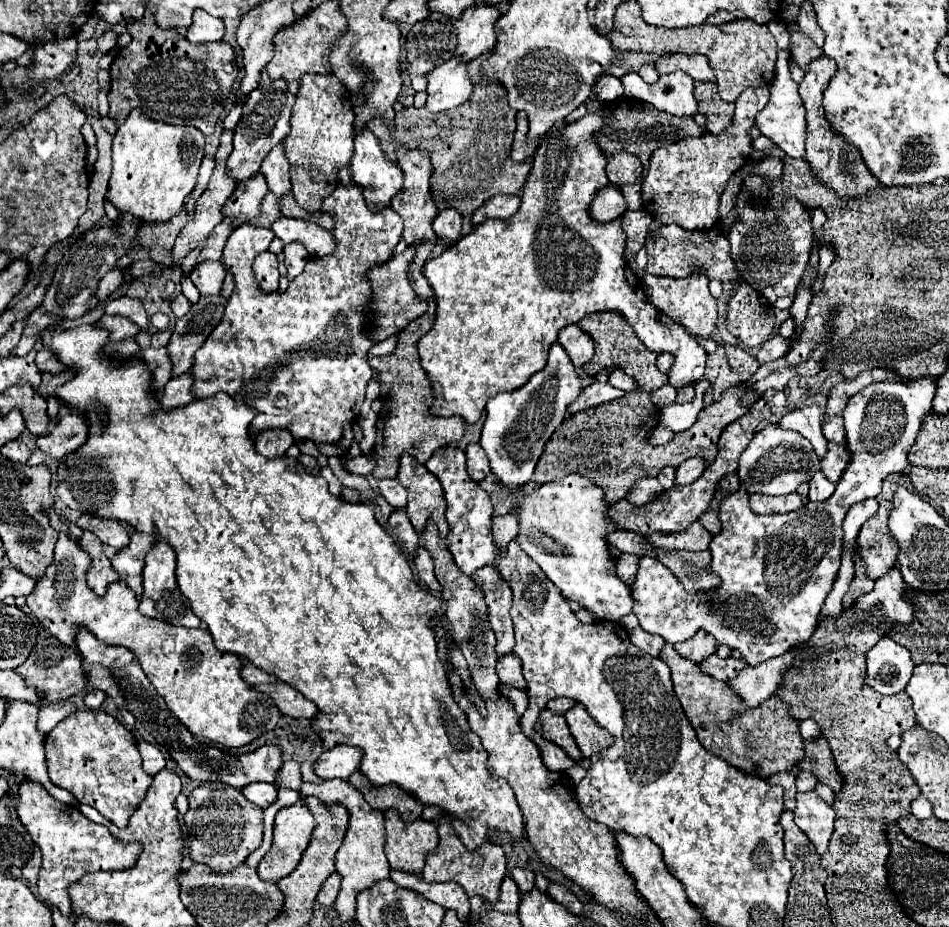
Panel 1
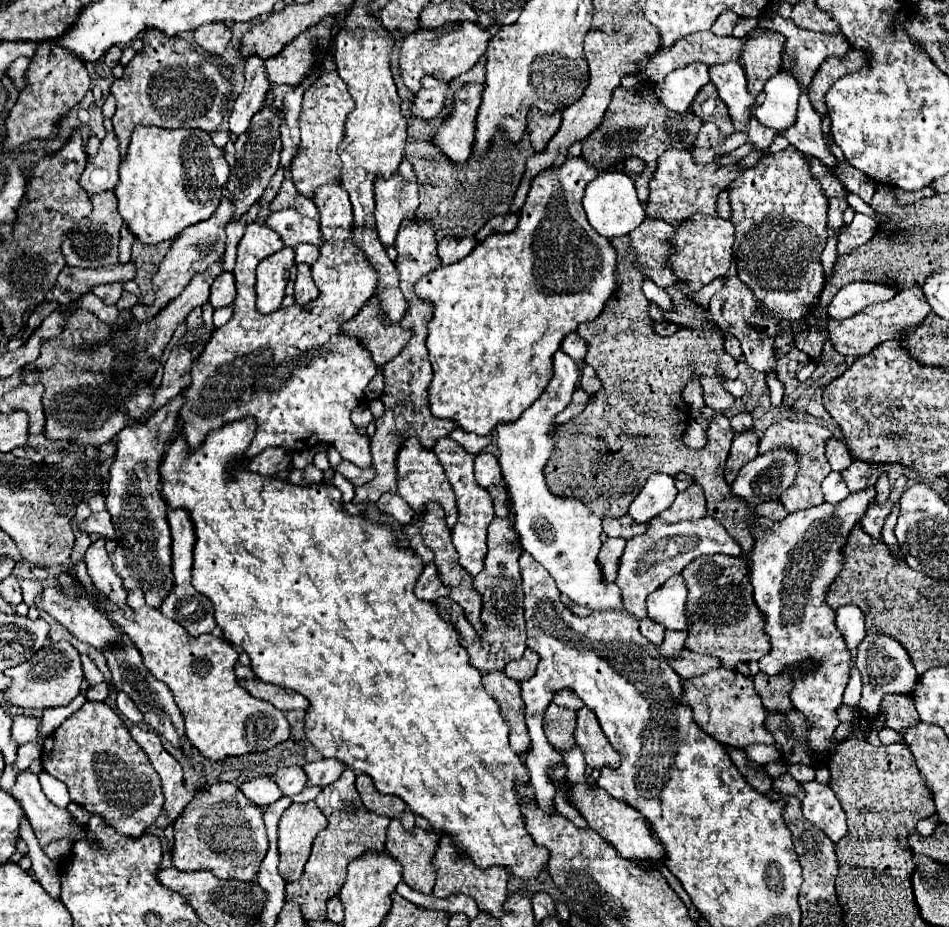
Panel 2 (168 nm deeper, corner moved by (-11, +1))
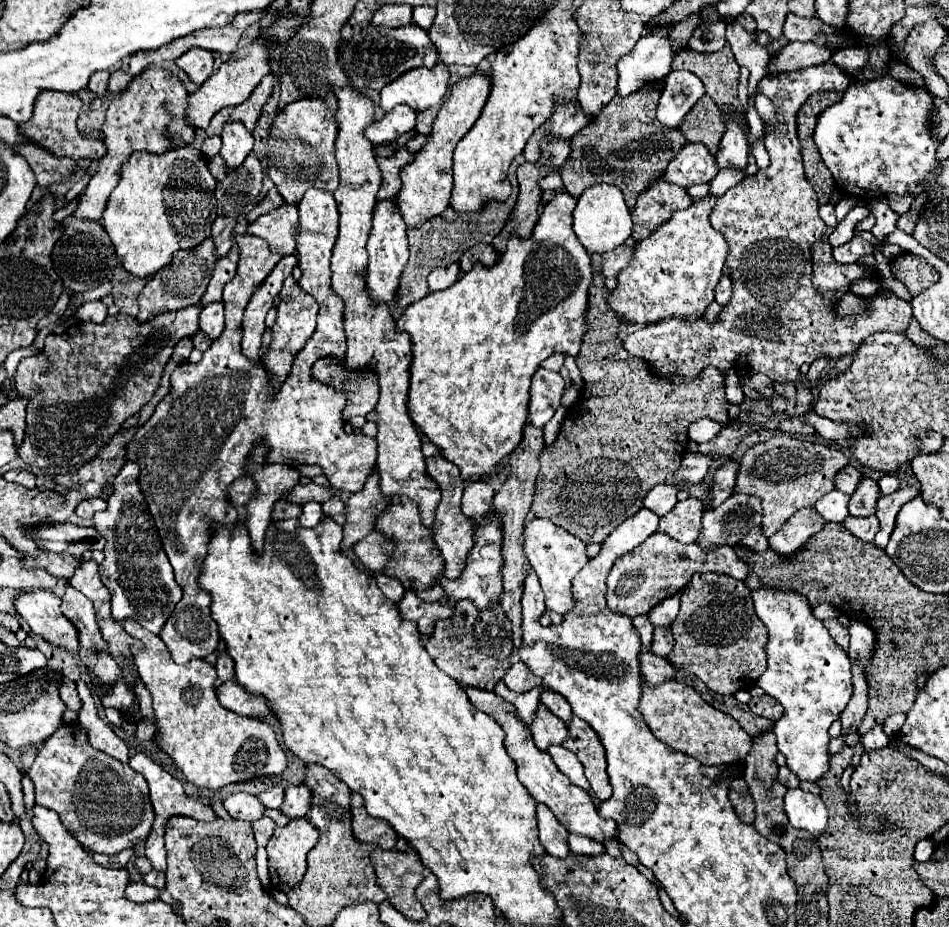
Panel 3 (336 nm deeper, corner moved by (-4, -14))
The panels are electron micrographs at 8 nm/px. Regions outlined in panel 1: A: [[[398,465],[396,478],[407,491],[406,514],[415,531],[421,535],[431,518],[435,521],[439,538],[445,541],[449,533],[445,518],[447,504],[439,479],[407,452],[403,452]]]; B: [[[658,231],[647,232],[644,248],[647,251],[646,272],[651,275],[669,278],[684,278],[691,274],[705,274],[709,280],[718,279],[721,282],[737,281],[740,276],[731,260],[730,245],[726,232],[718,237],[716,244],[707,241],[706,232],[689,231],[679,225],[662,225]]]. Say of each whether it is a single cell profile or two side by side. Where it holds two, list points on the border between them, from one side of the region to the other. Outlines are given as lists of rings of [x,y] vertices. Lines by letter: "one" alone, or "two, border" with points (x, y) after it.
A: one
B: one

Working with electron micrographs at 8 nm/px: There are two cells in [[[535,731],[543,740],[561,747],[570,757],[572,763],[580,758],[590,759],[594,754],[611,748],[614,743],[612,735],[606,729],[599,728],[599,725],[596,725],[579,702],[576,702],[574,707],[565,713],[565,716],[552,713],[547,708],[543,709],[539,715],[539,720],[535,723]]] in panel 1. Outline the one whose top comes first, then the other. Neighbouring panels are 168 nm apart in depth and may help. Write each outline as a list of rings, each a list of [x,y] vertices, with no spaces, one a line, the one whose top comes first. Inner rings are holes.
[[[576,702],[564,717],[571,736],[575,739],[576,748],[579,749],[580,758],[590,759],[594,754],[613,745],[612,735],[606,729],[599,728],[579,702]]]
[[[547,708],[543,709],[535,723],[535,731],[543,740],[561,747],[572,763],[580,759],[579,749],[576,748],[575,739],[571,736],[564,715],[552,713]]]

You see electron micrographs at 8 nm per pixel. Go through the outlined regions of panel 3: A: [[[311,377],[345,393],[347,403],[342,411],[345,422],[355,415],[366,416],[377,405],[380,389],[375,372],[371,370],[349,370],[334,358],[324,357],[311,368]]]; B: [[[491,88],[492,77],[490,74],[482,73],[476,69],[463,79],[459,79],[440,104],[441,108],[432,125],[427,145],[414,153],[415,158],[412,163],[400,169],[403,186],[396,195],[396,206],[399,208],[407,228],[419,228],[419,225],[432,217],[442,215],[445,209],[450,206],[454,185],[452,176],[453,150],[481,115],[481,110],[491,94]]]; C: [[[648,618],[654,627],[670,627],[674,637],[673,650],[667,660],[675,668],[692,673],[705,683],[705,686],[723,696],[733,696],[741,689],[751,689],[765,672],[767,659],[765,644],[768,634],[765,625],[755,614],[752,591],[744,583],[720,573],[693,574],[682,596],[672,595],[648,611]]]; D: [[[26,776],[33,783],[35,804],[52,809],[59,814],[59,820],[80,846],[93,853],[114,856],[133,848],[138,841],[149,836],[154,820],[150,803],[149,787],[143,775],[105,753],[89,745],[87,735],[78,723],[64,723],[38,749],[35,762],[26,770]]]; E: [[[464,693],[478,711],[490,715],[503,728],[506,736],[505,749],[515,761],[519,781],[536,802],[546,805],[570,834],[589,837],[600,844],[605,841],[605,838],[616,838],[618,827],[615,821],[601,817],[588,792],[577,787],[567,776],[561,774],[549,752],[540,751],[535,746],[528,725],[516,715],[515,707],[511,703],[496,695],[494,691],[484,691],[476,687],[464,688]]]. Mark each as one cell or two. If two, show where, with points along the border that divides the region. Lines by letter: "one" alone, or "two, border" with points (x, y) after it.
A: one
B: one
C: two, border (679, 597), (678, 611), (670, 626)
D: one
E: one

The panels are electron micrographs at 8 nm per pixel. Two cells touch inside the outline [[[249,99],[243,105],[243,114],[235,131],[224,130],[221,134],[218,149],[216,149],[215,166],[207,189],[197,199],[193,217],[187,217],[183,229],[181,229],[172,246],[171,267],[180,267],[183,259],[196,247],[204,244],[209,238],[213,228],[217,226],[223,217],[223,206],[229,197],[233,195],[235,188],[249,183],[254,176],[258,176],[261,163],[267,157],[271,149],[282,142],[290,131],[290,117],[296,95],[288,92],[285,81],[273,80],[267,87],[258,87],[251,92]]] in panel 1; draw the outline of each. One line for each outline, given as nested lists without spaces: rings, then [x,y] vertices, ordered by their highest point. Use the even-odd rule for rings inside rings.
[[[276,79],[267,87],[254,89],[248,98],[245,100],[243,114],[235,128],[232,152],[225,166],[226,175],[237,187],[249,183],[254,176],[258,176],[263,159],[289,134],[290,117],[296,95],[288,92],[285,81]]]
[[[224,130],[221,134],[221,140],[219,141],[218,149],[216,149],[214,161],[215,166],[211,178],[209,179],[207,189],[203,191],[203,194],[197,199],[195,203],[195,212],[193,217],[187,217],[183,229],[181,229],[177,238],[175,238],[174,244],[172,246],[172,263],[171,267],[180,267],[183,259],[189,255],[196,247],[204,244],[209,238],[213,228],[217,226],[221,221],[224,220],[223,217],[223,206],[225,206],[226,201],[229,197],[233,195],[233,191],[237,188],[236,184],[228,178],[226,175],[226,161],[232,152],[232,137],[234,132],[230,130]]]

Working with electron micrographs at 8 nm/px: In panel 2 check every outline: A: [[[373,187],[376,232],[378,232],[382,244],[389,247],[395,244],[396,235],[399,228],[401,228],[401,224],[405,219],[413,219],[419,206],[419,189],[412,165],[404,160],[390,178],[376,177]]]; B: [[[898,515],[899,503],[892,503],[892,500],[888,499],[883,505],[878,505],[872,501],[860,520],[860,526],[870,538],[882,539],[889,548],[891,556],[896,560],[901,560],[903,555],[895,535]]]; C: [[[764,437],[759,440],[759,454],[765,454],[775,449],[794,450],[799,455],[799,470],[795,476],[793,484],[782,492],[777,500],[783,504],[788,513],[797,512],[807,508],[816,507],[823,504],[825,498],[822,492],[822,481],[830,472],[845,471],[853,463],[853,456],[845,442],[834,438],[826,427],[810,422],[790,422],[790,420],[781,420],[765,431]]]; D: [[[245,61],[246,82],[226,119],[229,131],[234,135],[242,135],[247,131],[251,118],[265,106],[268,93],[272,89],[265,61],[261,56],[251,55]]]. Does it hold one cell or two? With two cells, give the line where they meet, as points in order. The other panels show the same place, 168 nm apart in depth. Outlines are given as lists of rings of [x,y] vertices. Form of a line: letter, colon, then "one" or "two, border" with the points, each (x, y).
A: one
B: two, border (893, 503), (881, 527), (882, 538)
C: two, border (832, 437), (828, 438), (824, 443), (824, 455), (832, 470)
D: one

